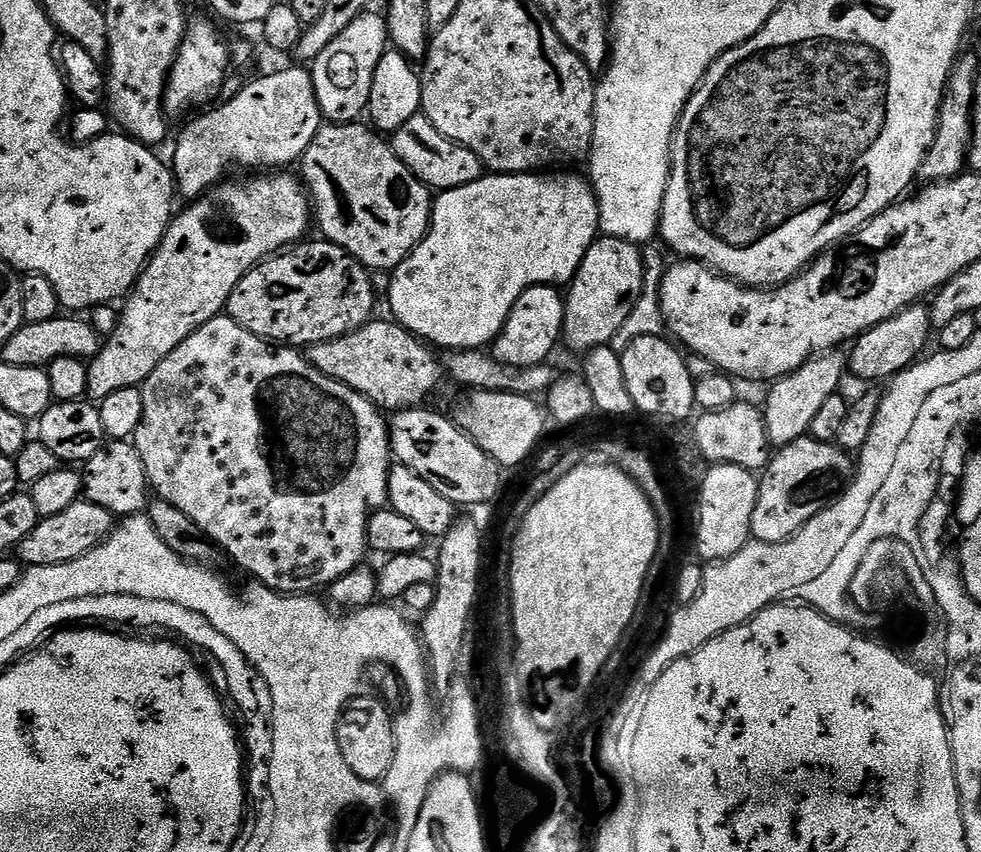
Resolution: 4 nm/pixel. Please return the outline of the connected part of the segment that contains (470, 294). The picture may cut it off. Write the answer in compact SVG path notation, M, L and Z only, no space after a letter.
M572 172L485 174L461 188L441 191L435 197L432 223L424 239L397 268L391 269L386 295L396 323L440 350L484 350L503 332L514 302L526 290L539 284L571 284L586 250L600 232L596 191L585 177L583 180Z

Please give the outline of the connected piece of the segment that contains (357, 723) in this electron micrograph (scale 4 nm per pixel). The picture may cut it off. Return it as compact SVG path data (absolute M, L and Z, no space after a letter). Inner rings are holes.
M362 694L344 709L336 728L336 741L342 758L345 758L346 764L354 774L372 783L387 776L396 753L395 719L393 713L388 711L389 707L379 697L370 698L367 694Z

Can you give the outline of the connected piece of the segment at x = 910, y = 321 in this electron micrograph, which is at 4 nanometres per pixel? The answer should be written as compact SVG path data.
M920 302L908 305L894 318L878 322L878 326L856 337L851 345L852 352L847 353L851 375L853 372L860 380L891 381L893 376L905 372L925 355L924 347L928 344L928 335L933 335L933 332L931 311Z

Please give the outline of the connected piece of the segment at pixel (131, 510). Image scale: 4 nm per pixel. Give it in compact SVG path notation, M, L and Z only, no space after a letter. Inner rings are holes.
M108 440L94 454L94 458L84 461L82 465L84 477L83 499L94 502L94 506L102 506L114 518L139 516L150 503L150 489L146 478L146 466L142 466L142 458L138 454L135 443L128 440Z

